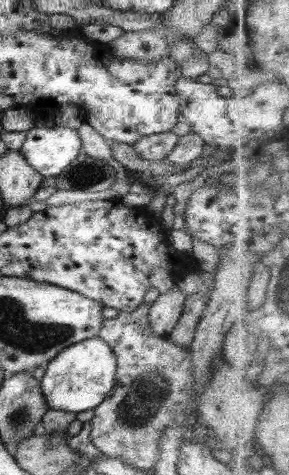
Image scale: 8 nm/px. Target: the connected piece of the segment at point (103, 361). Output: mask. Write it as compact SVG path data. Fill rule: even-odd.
M99 337L90 338L67 346L60 351L46 366L41 391L50 409L69 413L95 409L115 385L117 358L111 346Z

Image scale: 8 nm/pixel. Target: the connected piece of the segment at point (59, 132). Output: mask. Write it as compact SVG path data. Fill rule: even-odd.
M38 124L34 129L26 131L26 134L26 140L19 151L24 155L28 164L43 177L60 174L82 152L82 141L74 128L66 128L66 126L48 128L43 125L40 127Z

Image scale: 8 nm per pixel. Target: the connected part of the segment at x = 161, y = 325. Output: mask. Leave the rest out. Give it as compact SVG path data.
M178 285L166 293L159 294L149 308L149 319L154 334L158 334L162 338L169 336L182 316L186 297L187 295Z

